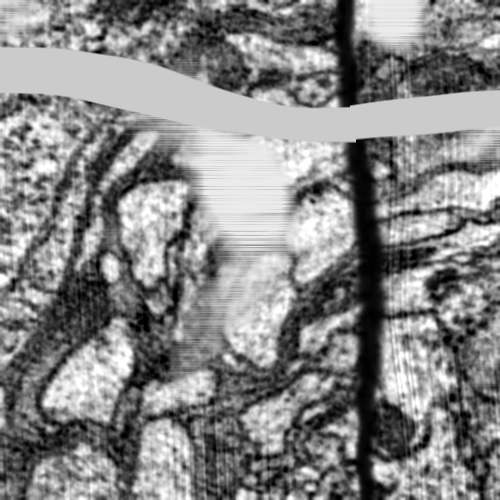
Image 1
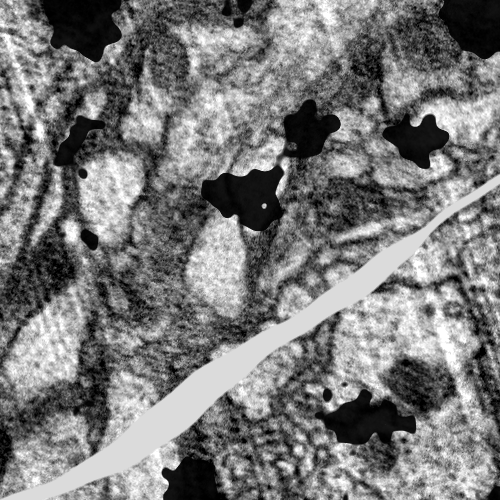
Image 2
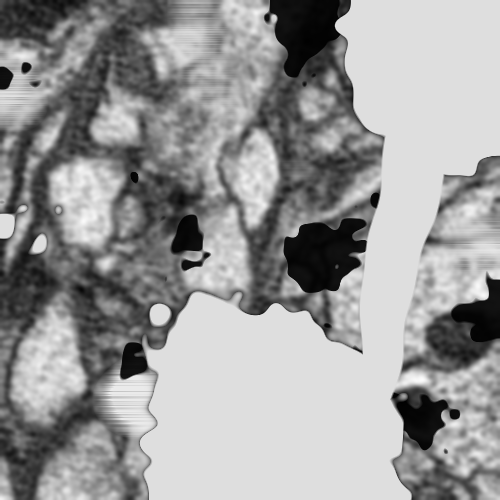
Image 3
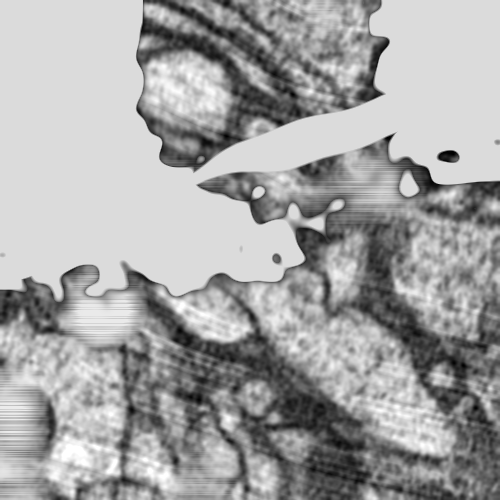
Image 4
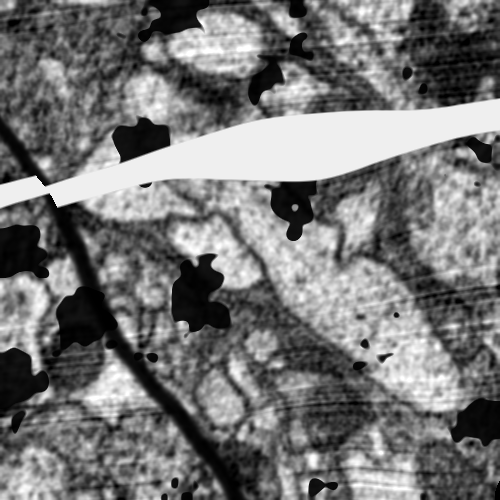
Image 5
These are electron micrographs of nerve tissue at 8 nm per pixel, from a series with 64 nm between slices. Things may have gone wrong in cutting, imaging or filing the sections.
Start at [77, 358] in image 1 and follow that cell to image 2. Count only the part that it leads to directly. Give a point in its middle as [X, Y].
[47, 349]

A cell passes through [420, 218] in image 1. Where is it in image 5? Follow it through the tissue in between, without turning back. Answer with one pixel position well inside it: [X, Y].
[223, 407]

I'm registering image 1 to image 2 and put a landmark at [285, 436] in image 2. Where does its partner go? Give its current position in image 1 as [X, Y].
[298, 472]

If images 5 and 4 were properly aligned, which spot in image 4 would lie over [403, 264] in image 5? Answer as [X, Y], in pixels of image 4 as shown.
[388, 316]

